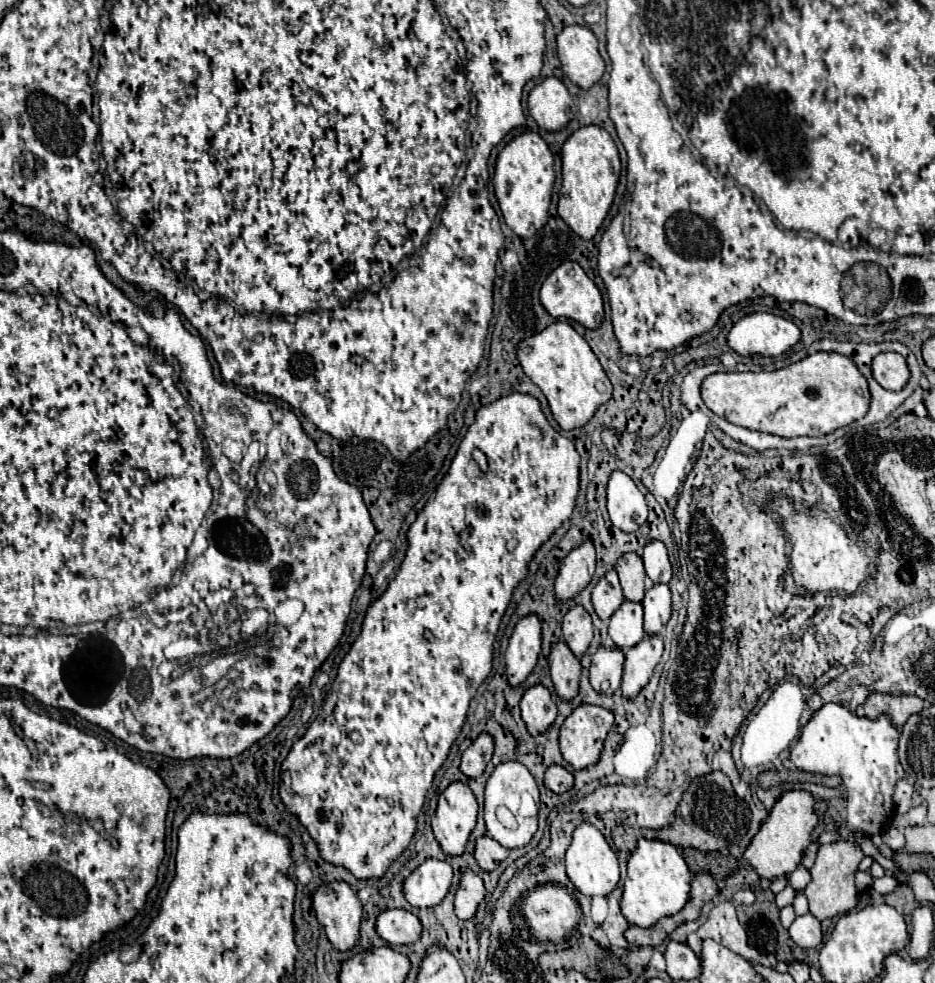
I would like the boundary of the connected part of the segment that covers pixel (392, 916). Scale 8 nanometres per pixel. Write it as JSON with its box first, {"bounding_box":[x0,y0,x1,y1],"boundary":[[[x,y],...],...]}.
{"bounding_box":[376,909,422,945],"boundary":[[[386,909],[376,917],[376,933],[390,945],[408,945],[422,933],[418,917],[404,909]]]}

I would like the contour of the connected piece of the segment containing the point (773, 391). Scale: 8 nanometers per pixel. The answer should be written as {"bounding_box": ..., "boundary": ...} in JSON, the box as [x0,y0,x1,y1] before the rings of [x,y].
{"bounding_box":[702,351,870,437],"boundary":[[[818,351],[776,371],[714,373],[702,383],[702,399],[718,417],[746,429],[780,437],[820,437],[864,417],[870,393],[866,379],[848,357]]]}

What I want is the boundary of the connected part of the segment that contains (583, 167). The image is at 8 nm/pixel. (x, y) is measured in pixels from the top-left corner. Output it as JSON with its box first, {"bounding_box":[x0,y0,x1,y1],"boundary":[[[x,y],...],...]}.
{"bounding_box":[558,125,620,239],"boundary":[[[584,125],[576,129],[562,145],[562,189],[558,199],[558,215],[582,239],[592,239],[608,215],[620,177],[618,149],[606,129]]]}

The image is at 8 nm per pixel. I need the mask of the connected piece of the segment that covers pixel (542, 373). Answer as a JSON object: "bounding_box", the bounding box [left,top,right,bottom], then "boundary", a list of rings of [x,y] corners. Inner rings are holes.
{"bounding_box":[516,321,612,429],"boundary":[[[556,321],[542,329],[542,333],[526,337],[526,341],[518,343],[516,355],[524,373],[542,389],[548,407],[562,429],[576,429],[588,423],[598,405],[606,403],[612,395],[612,383],[600,361],[592,353],[588,341],[570,323]]]}

